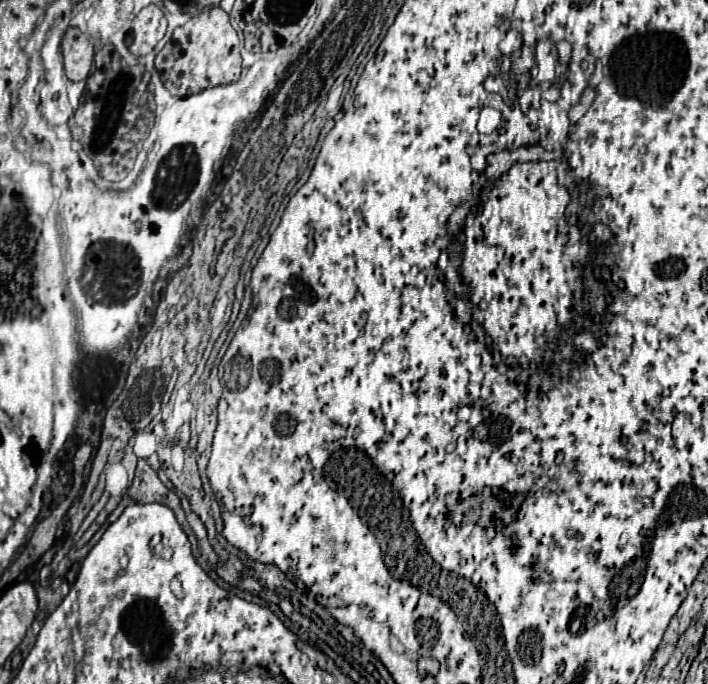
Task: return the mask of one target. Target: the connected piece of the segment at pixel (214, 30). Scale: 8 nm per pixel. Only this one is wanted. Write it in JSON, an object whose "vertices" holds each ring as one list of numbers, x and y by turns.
{"vertices":[[220,6,206,8,202,14,192,16,184,26,174,30,172,40,156,54,156,70,160,74,160,80,162,80,164,88,174,96,190,96,190,94,202,92,202,90,212,88,212,86,236,82,240,78,240,70,242,70,240,64,242,64,242,60,240,60,238,34,230,24,228,12,224,12]]}

